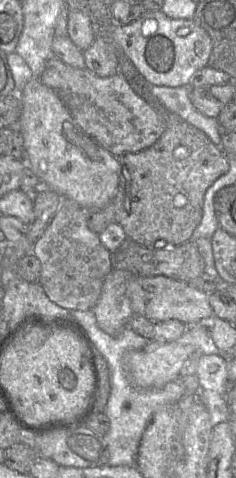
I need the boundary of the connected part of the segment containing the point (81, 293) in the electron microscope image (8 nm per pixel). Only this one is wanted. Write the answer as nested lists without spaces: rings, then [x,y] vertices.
[[[62,198],[61,206],[31,252],[41,263],[39,283],[52,302],[70,311],[92,310],[104,278],[113,268],[111,252],[101,244],[99,234],[88,227],[88,211]]]

